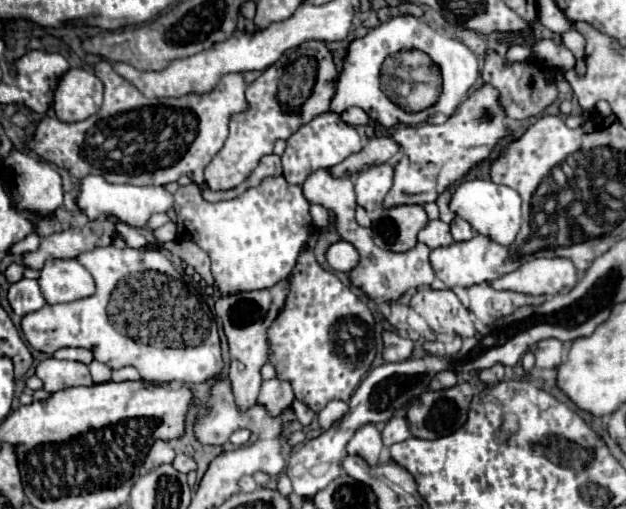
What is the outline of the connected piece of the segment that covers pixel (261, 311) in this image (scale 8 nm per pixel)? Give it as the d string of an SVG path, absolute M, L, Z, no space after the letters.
M283 278L271 288L255 290L255 292L237 292L237 294L227 294L217 298L215 302L215 314L223 322L223 330L227 336L229 344L229 380L233 386L233 394L237 400L237 406L241 410L251 408L257 402L263 378L261 378L261 368L269 362L269 338L267 332L271 324L275 322L275 316L283 310L283 304L287 300L291 282L289 278Z

